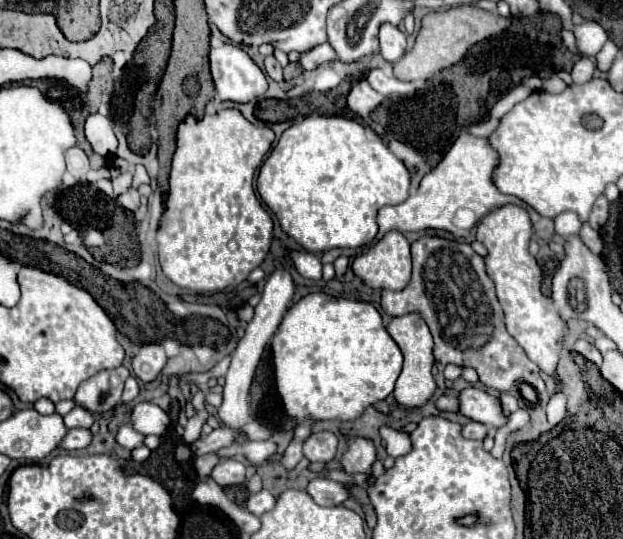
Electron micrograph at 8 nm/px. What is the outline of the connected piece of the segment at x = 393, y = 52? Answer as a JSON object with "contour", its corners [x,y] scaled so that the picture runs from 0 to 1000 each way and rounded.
{"contour":[[[615,46],[608,58],[608,80],[612,80],[612,102],[618,113],[634,117],[650,102],[653,72],[650,61],[631,46]]]}

